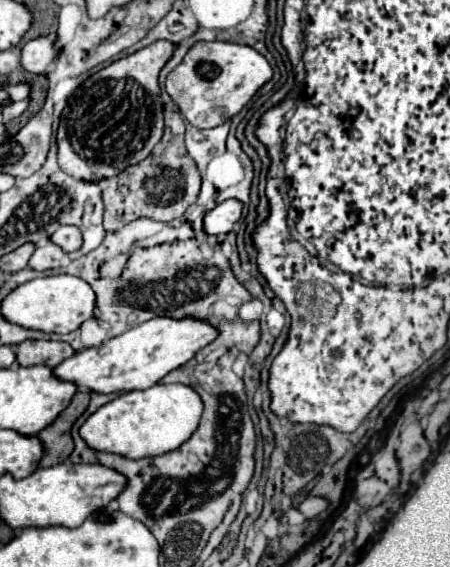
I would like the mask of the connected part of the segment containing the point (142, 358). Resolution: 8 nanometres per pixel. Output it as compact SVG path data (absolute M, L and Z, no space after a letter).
M154 317L128 329L126 333L104 341L98 347L76 351L70 359L62 361L54 375L62 381L72 381L78 387L88 387L96 393L118 393L132 389L148 389L156 385L164 375L180 365L186 365L200 349L210 345L220 331L208 321L196 317Z

